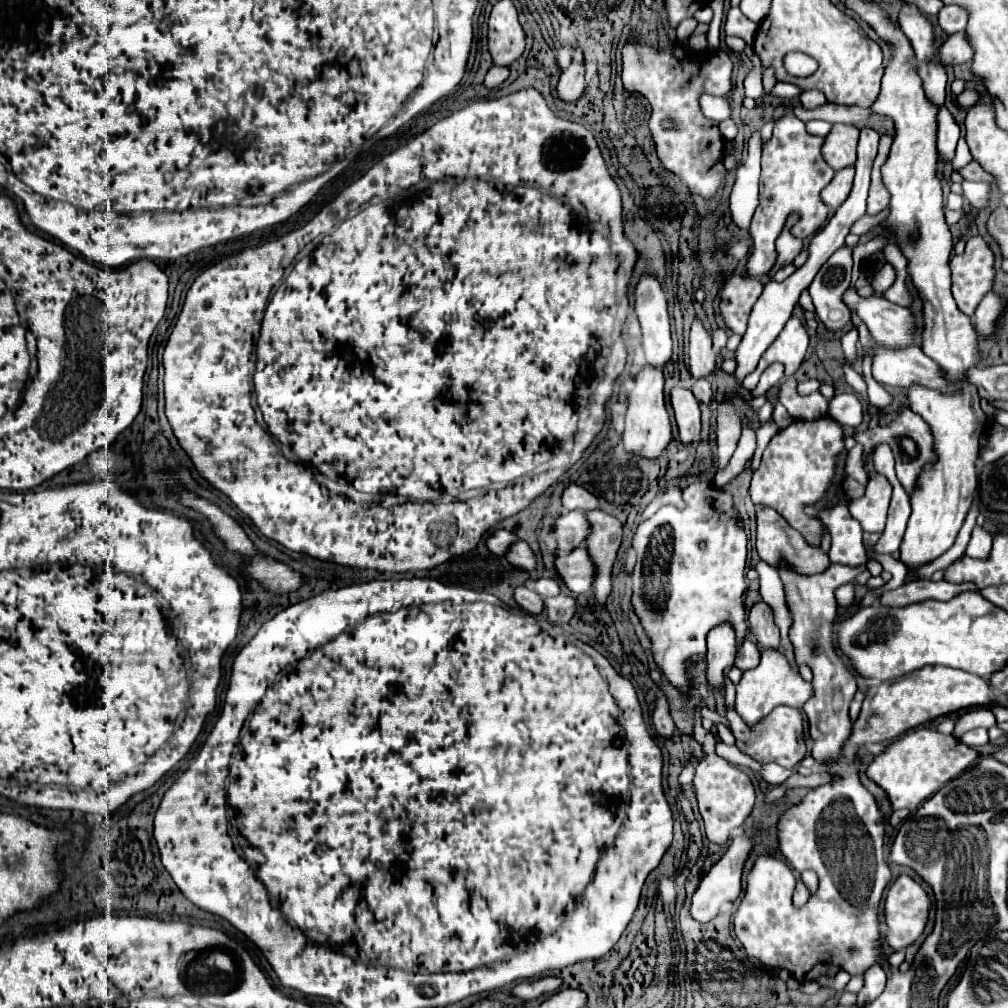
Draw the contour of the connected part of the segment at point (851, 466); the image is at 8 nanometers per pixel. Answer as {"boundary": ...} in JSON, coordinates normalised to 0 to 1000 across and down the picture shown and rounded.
{"boundary":[[[848,441],[840,449],[840,461],[838,461],[838,465],[840,465],[840,471],[842,473],[850,475],[854,481],[860,481],[862,473],[860,473],[858,465],[856,465],[856,443],[854,441]]]}

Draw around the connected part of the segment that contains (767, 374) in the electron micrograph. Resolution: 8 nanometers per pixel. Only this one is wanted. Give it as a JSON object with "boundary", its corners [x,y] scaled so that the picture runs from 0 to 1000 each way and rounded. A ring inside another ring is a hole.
{"boundary":[[[765,360],[765,362],[757,368],[753,382],[744,389],[745,394],[750,395],[755,392],[759,392],[767,382],[771,382],[771,380],[773,380],[773,376],[777,374],[777,368],[779,368],[779,364],[777,364],[775,360]]]}

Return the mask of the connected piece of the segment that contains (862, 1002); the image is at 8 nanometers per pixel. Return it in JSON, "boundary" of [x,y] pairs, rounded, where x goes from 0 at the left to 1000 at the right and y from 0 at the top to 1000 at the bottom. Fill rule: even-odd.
{"boundary":[[[866,957],[858,963],[858,977],[852,983],[852,991],[850,997],[858,999],[860,995],[868,993],[878,981],[878,963],[874,961],[874,957]]]}

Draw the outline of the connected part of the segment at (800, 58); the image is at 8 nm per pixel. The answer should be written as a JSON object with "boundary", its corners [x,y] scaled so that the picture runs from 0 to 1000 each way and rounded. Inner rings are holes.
{"boundary":[[[787,51],[787,53],[781,53],[781,55],[779,55],[779,68],[781,68],[785,74],[789,74],[789,76],[801,76],[801,74],[809,72],[811,61],[805,59],[805,57],[799,55],[799,53]]]}

